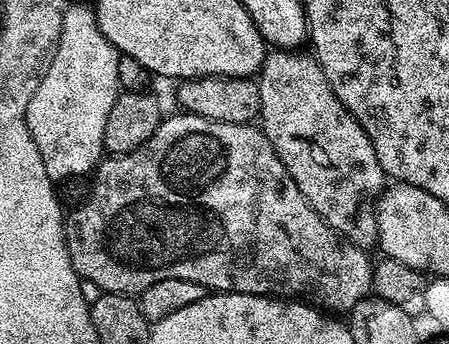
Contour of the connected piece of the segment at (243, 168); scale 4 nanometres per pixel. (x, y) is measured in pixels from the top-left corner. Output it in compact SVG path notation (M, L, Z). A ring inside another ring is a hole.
M181 113L180 116L170 115L164 118L154 134L150 135L150 138L145 144L138 146L133 152L122 153L120 155L109 155L107 158L101 159L100 163L96 165L94 169L94 177L96 181L92 184L92 193L88 196L88 201L85 202L81 208L76 208L73 212L67 213L64 221L64 237L66 238L66 246L68 247L68 253L70 254L70 262L74 266L74 270L79 274L81 280L89 280L94 282L94 286L98 286L101 293L105 292L117 292L120 296L135 297L137 294L146 290L148 286L153 286L154 282L159 282L166 278L182 278L189 282L198 282L202 286L208 288L213 293L217 292L241 292L242 294L254 294L255 296L274 296L277 298L295 298L301 302L307 302L321 310L327 310L332 314L347 314L351 312L352 307L356 305L360 300L365 299L372 292L372 269L374 267L373 261L367 260L365 249L355 248L352 243L347 240L346 237L341 236L340 233L334 231L324 219L322 219L315 210L306 202L306 198L302 194L302 190L298 190L298 186L294 182L294 178L286 170L284 163L280 161L280 155L271 146L269 139L266 138L263 129L249 124L238 123L226 123L218 122L217 120L210 120L208 118L202 118L200 115L194 115L192 113Z

